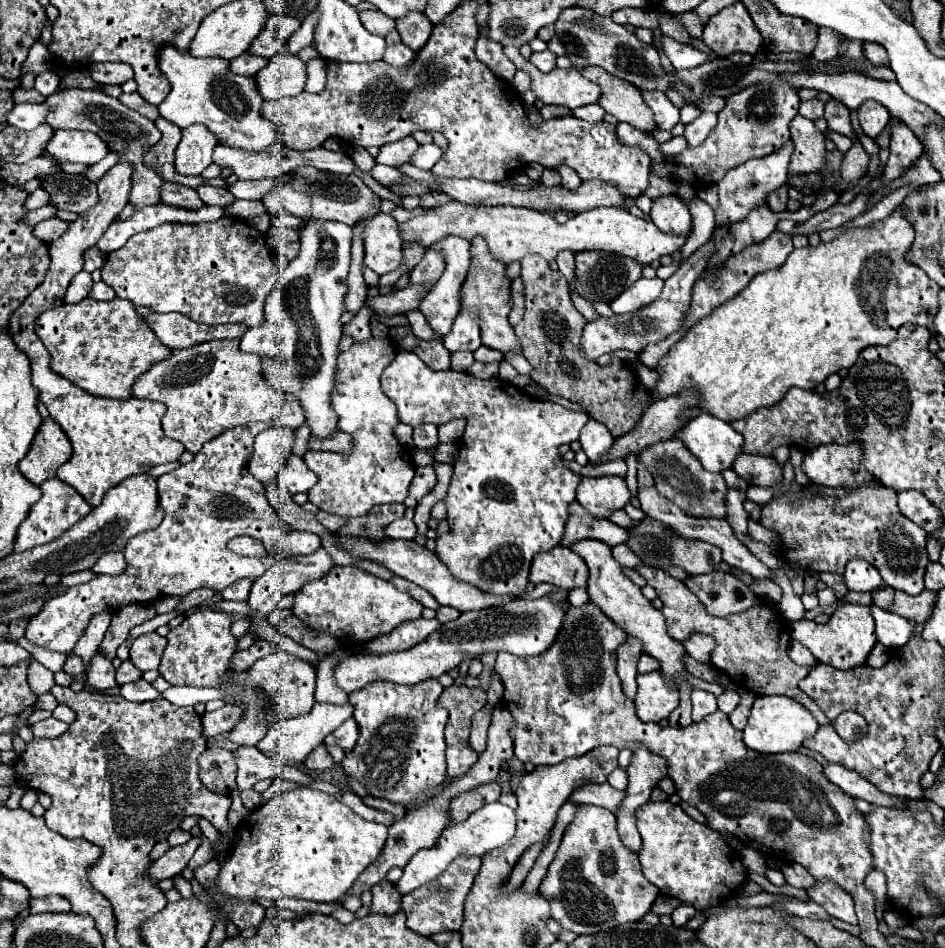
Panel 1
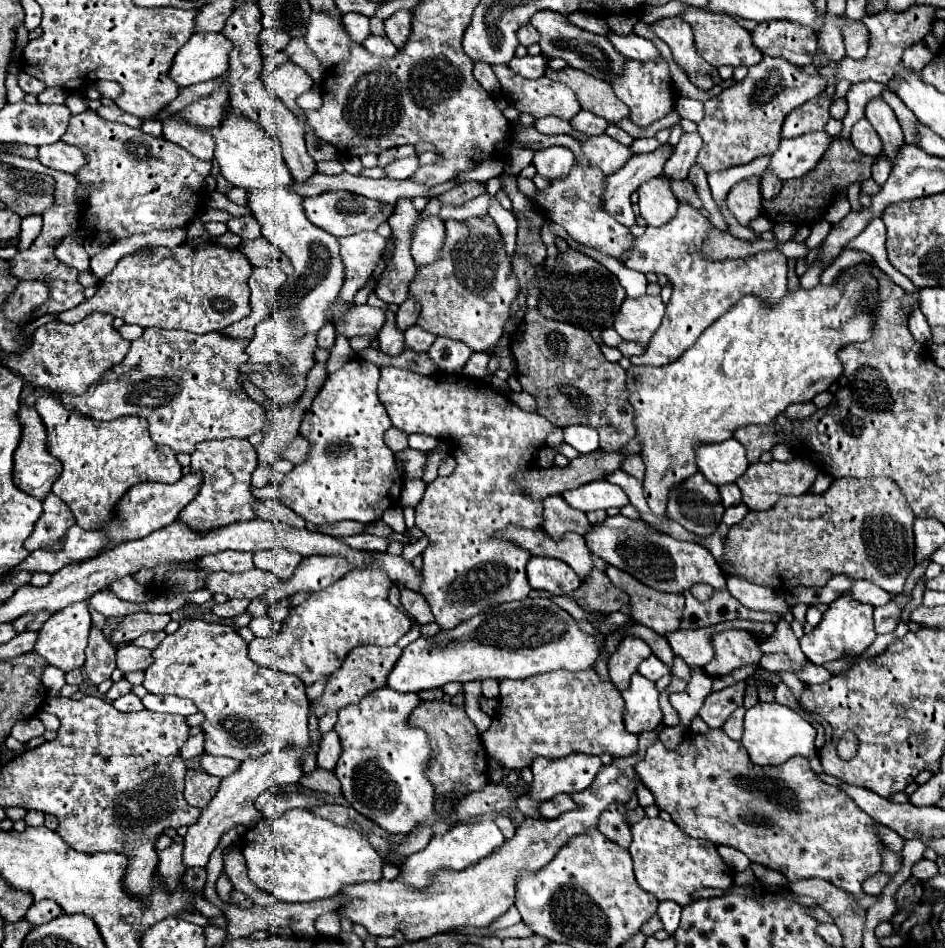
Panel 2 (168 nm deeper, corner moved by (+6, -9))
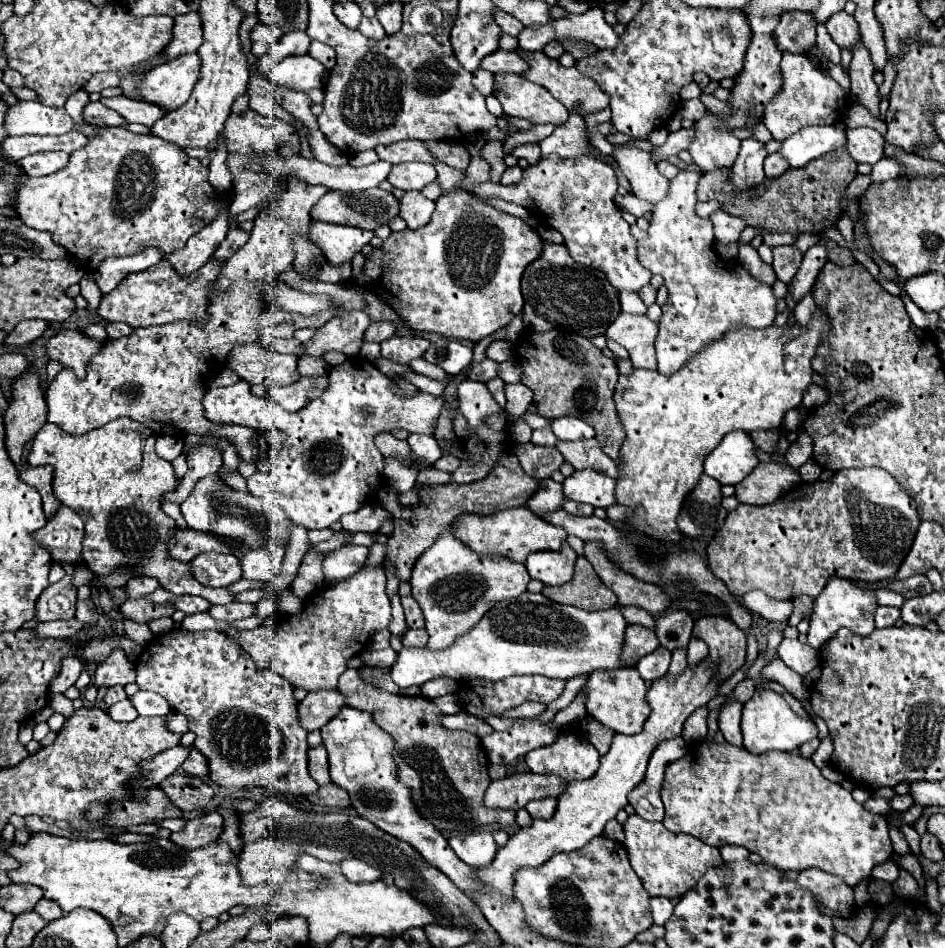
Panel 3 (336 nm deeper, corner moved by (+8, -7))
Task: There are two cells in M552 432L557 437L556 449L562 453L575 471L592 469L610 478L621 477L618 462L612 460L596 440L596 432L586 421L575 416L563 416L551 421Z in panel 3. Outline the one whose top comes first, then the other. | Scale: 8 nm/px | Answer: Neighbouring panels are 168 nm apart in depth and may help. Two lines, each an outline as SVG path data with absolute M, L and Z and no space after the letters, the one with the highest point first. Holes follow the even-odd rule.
M563 416L551 421L552 432L557 440L563 442L579 442L579 440L588 440L595 438L596 432L586 421L575 416Z
M596 438L579 440L579 442L558 440L555 448L562 453L564 460L569 462L575 471L592 469L595 472L602 472L610 478L621 477L618 462L603 452L602 445Z

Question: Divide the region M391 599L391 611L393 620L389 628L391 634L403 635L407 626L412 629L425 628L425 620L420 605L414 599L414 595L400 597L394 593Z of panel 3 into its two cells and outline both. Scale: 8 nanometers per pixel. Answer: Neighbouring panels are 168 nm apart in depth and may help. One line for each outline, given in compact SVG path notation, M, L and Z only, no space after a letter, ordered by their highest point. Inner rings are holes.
M394 593L391 599L391 611L393 620L391 622L391 626L389 628L389 632L391 634L403 635L405 631L407 631L407 624L405 620L405 615L403 611L403 606L401 603L400 594Z
M414 595L401 598L406 624L412 629L425 628L425 620L420 605L414 599Z

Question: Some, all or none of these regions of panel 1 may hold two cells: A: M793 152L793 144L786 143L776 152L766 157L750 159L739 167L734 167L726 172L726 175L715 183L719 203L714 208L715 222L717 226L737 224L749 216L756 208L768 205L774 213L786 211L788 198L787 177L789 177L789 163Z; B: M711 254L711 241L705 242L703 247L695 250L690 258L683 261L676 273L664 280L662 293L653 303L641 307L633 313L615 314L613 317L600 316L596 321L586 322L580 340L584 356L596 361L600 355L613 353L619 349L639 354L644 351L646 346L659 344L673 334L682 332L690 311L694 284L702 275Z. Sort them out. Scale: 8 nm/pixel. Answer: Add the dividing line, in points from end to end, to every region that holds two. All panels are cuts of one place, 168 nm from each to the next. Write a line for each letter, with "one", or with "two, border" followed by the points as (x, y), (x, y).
A: two, border (786, 186), (783, 185), (776, 188), (768, 196), (767, 203)
B: one

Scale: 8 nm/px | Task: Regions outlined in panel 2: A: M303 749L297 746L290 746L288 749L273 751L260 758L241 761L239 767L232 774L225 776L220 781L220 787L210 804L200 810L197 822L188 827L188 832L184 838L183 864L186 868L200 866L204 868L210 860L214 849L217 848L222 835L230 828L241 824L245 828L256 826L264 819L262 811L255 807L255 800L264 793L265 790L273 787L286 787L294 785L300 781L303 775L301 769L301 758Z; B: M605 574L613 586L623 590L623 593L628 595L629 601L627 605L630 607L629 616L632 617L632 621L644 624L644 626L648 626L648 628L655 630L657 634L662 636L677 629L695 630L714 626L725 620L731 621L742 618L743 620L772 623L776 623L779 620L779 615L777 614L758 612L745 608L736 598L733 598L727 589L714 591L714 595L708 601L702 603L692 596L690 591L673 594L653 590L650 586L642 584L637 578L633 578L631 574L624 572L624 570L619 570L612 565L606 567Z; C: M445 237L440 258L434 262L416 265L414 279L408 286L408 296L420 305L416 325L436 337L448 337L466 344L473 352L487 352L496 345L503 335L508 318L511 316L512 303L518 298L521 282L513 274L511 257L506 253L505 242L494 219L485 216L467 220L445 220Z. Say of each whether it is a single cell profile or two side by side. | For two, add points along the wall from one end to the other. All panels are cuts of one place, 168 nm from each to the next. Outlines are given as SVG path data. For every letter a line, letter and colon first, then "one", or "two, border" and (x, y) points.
A: one
B: two, border (685, 593), (684, 605), (679, 619), (679, 628)
C: one

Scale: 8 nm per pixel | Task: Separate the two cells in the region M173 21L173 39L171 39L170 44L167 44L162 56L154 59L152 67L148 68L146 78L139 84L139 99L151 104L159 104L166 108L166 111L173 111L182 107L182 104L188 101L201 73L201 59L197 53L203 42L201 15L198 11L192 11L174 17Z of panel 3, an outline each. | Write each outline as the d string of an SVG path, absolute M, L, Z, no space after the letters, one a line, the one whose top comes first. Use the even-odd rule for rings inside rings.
M198 11L174 17L173 39L162 56L154 59L152 67L163 64L176 56L197 52L203 42L203 24Z
M191 52L148 68L146 78L139 84L139 99L159 104L166 111L182 107L199 80L200 67L200 55Z

